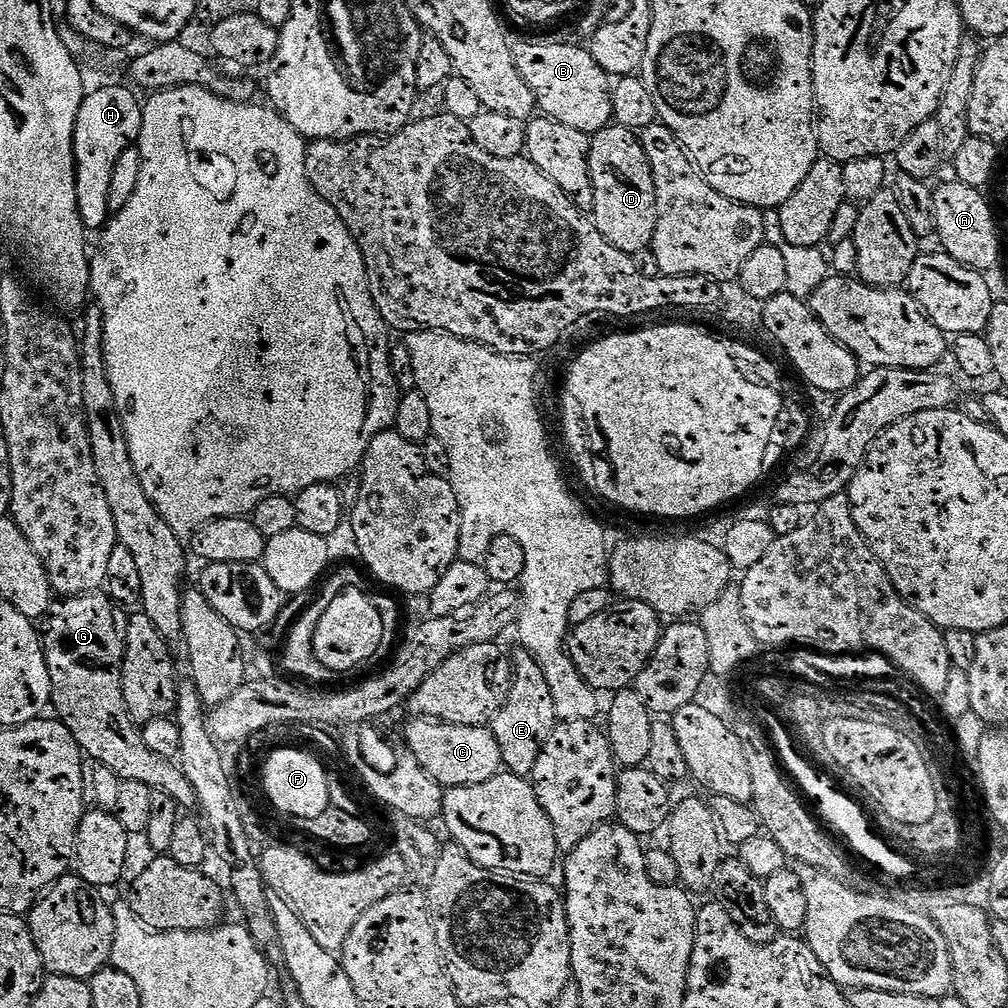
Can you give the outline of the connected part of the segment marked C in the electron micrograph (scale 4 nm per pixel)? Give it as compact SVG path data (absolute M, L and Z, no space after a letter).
M412 718L403 729L404 739L422 770L445 789L474 786L500 775L502 753L491 727L442 724L427 718Z

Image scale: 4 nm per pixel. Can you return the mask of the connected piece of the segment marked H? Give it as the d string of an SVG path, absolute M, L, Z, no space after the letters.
M118 85L101 86L97 93L85 95L82 106L78 110L78 118L74 126L74 158L76 159L76 189L78 190L78 214L82 218L85 229L103 229L110 219L110 178L114 174L114 162L122 158L122 150L133 147L140 139L142 130L141 101L136 101L137 93L131 87L119 88Z

